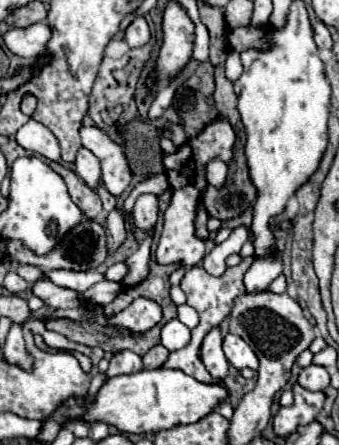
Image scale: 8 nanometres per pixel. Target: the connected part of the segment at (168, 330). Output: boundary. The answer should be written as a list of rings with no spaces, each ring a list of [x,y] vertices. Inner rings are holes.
[[[170,320],[162,328],[162,344],[168,350],[180,350],[190,342],[190,330],[180,320]]]

